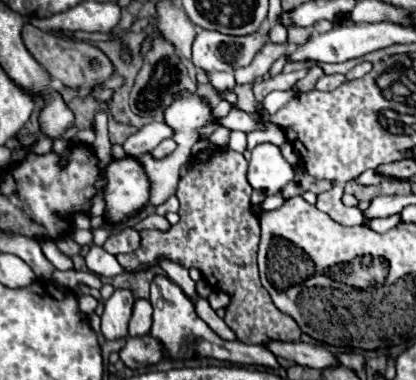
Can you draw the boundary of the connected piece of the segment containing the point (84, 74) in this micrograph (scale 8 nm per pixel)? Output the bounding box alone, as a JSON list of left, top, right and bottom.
[22,24,114,88]

